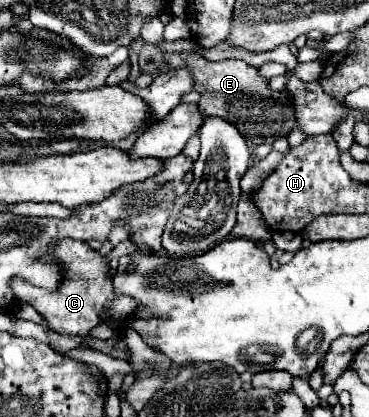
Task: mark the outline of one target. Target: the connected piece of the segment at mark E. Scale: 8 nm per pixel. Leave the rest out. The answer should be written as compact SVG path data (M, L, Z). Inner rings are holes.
M166 53L164 63L168 67L166 73L176 71L180 67L188 67L192 79L194 79L194 91L198 91L204 101L204 117L220 115L222 119L234 123L238 131L252 143L274 143L278 137L286 137L296 127L294 109L290 107L290 101L284 93L274 93L268 87L268 81L258 75L256 67L250 67L244 61L238 59L224 59L224 61L206 61L198 53Z

